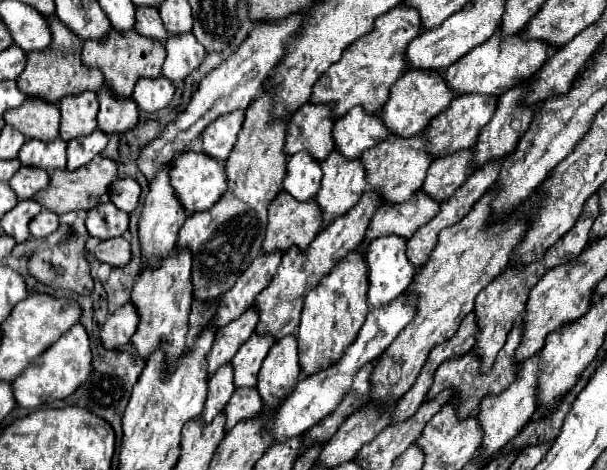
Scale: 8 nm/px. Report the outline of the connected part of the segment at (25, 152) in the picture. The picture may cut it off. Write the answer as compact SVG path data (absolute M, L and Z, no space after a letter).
M58 136L58 140L40 142L40 140L28 140L22 146L20 162L24 166L38 166L46 172L52 172L56 168L66 168L66 142Z

